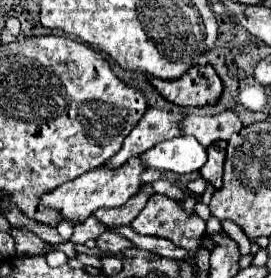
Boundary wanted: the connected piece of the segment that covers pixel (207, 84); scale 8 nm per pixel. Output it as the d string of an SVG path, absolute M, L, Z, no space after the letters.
M194 66L192 70L184 72L176 80L160 80L160 78L148 78L156 90L170 102L178 106L206 106L216 102L220 98L222 82L216 78L216 72L212 66Z

